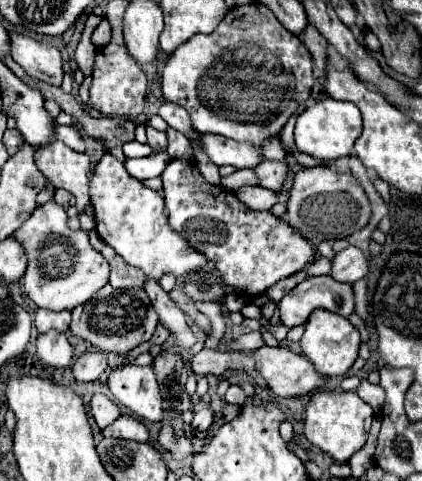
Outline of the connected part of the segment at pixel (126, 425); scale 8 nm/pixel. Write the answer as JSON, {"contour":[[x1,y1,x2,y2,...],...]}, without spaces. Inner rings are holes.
{"contour":[[122,413,116,421,112,421,108,427,104,427,102,435,132,439,132,441,140,441,140,443,148,441,148,429,138,419,134,419,132,415,126,415,126,413]]}

